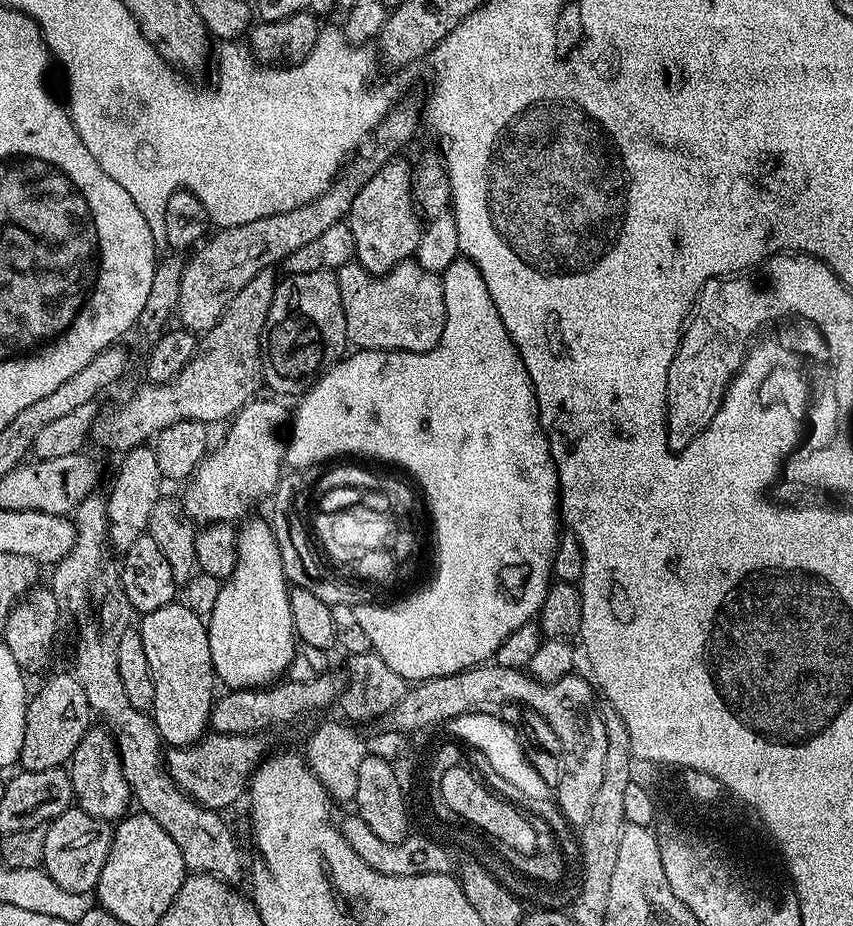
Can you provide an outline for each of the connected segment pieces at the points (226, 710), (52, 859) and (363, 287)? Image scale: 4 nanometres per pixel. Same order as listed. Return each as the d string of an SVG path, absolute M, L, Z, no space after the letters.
M321 671L308 682L289 679L287 682L276 682L269 687L225 691L225 696L221 700L219 697L213 703L211 731L222 736L250 736L264 734L267 728L276 728L279 724L292 724L299 716L320 712L331 704L333 707L344 691L344 682L343 675L335 676L332 672Z
M79 806L67 808L44 828L44 871L70 894L92 892L102 874L102 866L106 866L106 854L110 854L113 831L109 821L94 818Z
M415 259L405 260L383 276L373 276L361 264L344 264L335 269L338 290L342 290L342 310L346 314L346 334L349 345L360 350L378 348L386 352L428 352L438 347L446 326L444 281L439 275L426 270Z

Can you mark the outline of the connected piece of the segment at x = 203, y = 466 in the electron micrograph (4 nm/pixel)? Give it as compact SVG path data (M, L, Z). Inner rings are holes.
M280 398L260 399L253 399L231 417L224 441L205 455L187 481L182 503L193 525L239 521L249 515L248 510L263 496L271 497L275 493L282 475L280 467L286 464L286 425L290 408Z

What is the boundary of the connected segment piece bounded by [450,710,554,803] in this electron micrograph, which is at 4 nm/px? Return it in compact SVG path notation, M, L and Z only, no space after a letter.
M488 710L467 712L451 721L450 728L457 736L455 739L461 745L467 746L466 744L469 744L474 751L481 752L488 759L489 766L493 768L491 771L504 778L513 793L521 792L528 802L542 803L552 800L553 789L548 788L546 782L542 782L542 778L538 778L538 770L534 770L534 766L530 766L518 734L498 714L492 713L491 716L490 713L491 711Z

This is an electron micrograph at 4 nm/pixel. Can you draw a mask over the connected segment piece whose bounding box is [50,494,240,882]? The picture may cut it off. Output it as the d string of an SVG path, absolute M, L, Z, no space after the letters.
M103 495L87 496L74 513L76 537L66 558L51 569L50 587L61 613L76 616L76 668L74 674L86 690L86 702L102 719L103 727L112 733L116 751L123 757L126 780L139 811L145 812L182 850L185 869L193 873L206 872L229 882L240 872L240 852L236 840L219 811L203 808L173 780L166 767L160 731L148 712L130 706L122 678L118 675L118 642L134 624L134 610L120 587L117 561L108 557L108 501Z

